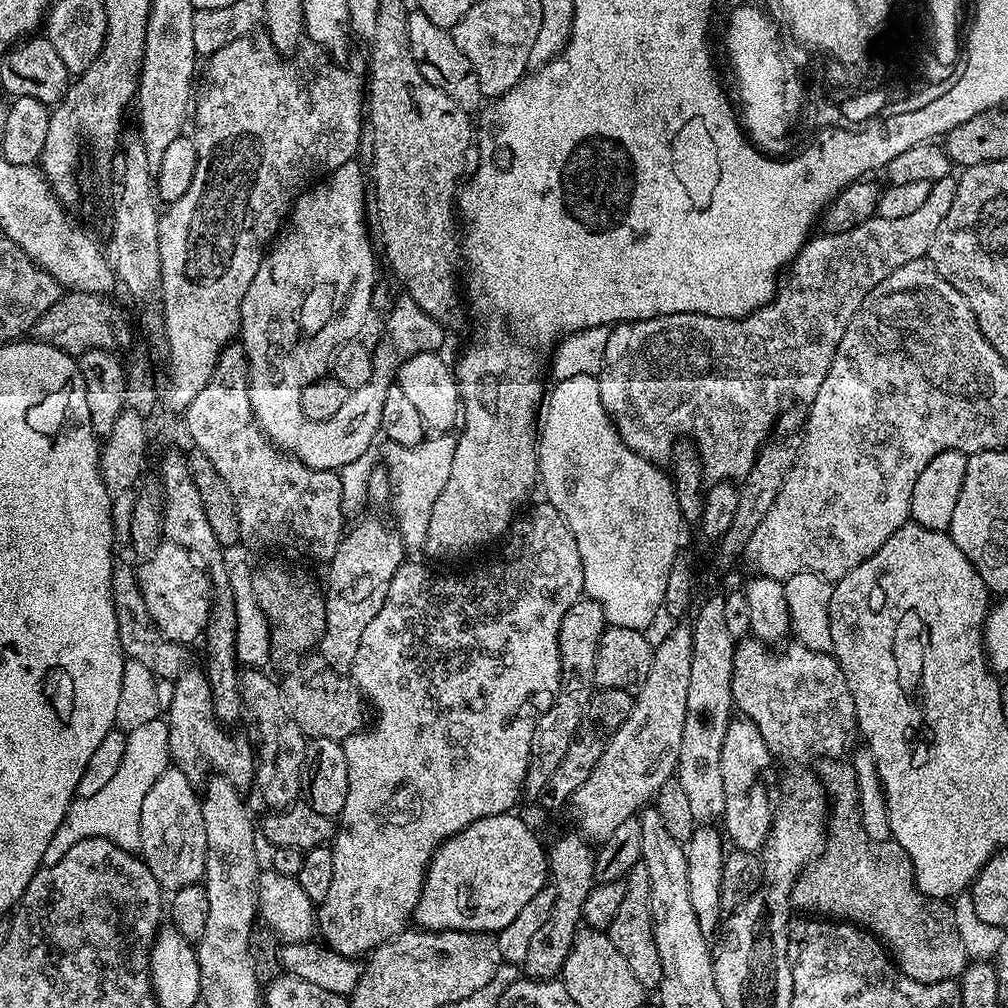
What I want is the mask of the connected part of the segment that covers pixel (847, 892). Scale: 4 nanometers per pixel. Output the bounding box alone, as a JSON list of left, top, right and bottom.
[791,803,970,984]

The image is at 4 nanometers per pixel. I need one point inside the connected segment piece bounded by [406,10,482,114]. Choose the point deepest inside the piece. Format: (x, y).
(433, 47)

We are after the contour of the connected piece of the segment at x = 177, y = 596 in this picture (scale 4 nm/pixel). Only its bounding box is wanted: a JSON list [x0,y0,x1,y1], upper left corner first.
[138,542,212,645]

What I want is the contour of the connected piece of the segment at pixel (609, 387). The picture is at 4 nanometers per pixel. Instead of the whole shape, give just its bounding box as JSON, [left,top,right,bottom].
[598,175,956,481]

